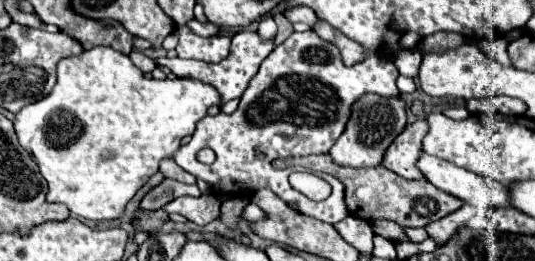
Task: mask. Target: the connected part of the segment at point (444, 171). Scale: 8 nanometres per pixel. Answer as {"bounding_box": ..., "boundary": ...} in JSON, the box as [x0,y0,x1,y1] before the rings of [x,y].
{"bounding_box":[418,155,512,207],"boundary":[[[422,155],[418,161],[424,177],[438,189],[470,203],[474,207],[512,207],[506,185],[480,177],[472,171],[460,169],[448,161],[432,155]]]}

